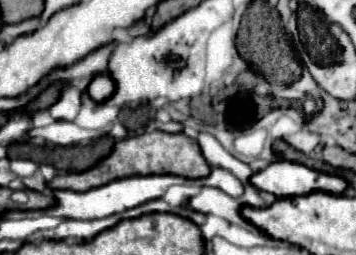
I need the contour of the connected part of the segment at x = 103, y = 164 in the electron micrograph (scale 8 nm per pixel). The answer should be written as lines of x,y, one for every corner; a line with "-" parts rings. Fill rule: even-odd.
151,132
151,134
139,134
125,140
119,140
113,148
113,152
103,158
99,164
85,172
69,172
59,174
49,182
49,188
53,190
75,190
85,192
97,186
103,186
107,182
127,178
127,176
145,176
145,174
175,174
175,176
189,176
189,178
205,178
211,172
207,160
201,156
199,144
185,134
169,134
169,132

